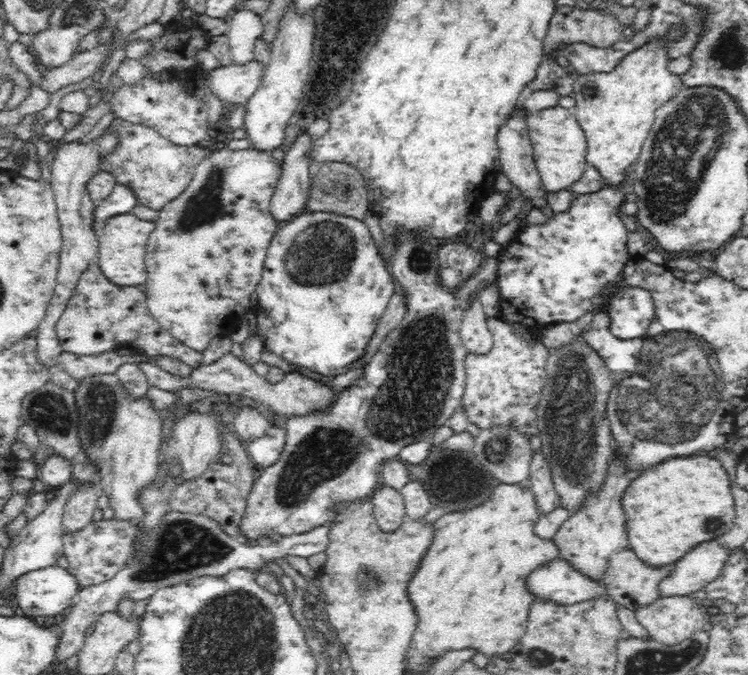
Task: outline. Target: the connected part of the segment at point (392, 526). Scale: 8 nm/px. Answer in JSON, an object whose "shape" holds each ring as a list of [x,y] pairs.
{"shape":[[[386,485],[378,486],[369,499],[373,504],[373,515],[380,530],[392,533],[400,528],[406,514],[399,490]]]}

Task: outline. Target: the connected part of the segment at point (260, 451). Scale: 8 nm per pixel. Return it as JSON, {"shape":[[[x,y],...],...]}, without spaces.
{"shape":[[[270,426],[262,436],[244,443],[244,448],[254,464],[266,468],[279,459],[284,445],[285,427]]]}

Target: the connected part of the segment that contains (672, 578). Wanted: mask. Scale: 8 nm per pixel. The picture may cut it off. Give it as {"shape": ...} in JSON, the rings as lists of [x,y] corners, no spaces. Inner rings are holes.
{"shape":[[[718,540],[702,542],[685,554],[681,560],[670,566],[672,572],[668,578],[659,582],[658,590],[662,592],[662,597],[687,596],[696,593],[722,574],[722,568],[726,566],[731,554],[732,550],[724,548],[724,545],[720,545]]]}

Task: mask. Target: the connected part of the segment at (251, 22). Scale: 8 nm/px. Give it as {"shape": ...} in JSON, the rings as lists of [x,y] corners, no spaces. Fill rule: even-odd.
{"shape":[[[238,8],[230,15],[228,23],[226,36],[233,63],[244,66],[254,60],[254,42],[262,34],[262,20],[254,11]]]}

